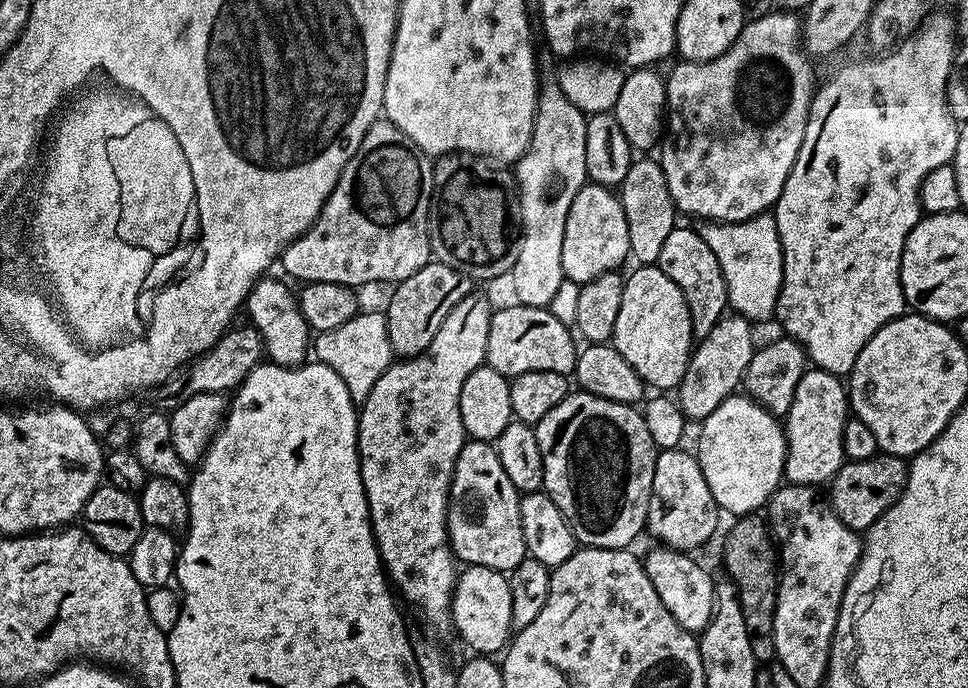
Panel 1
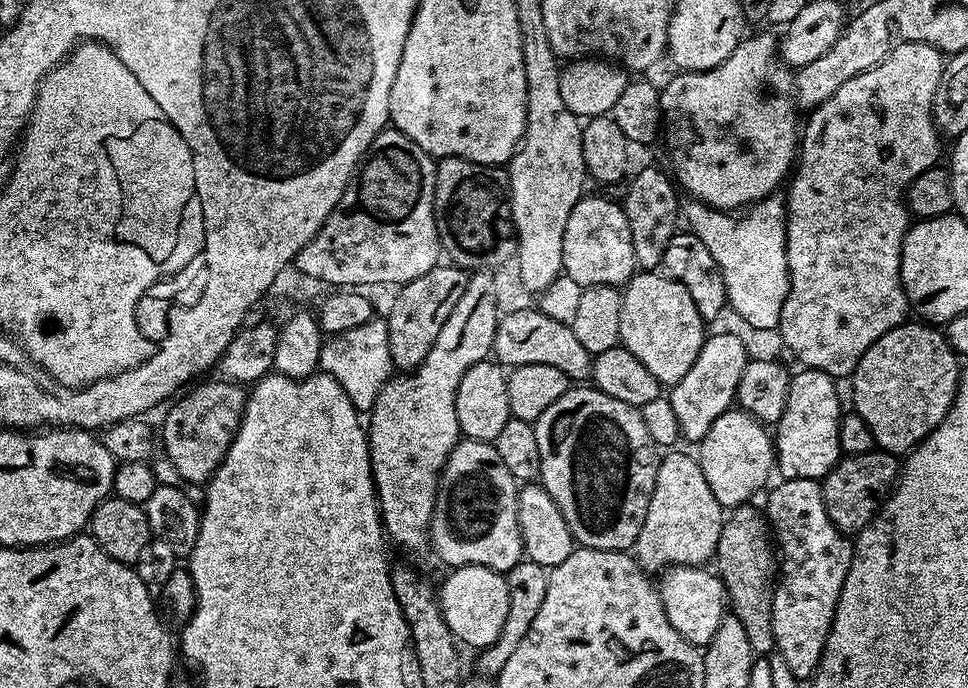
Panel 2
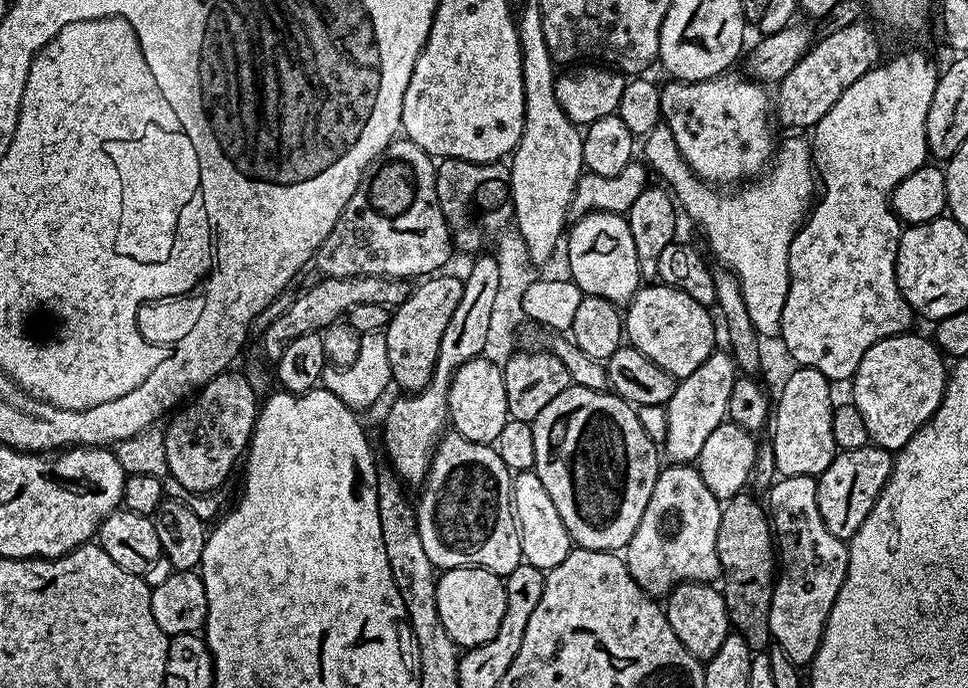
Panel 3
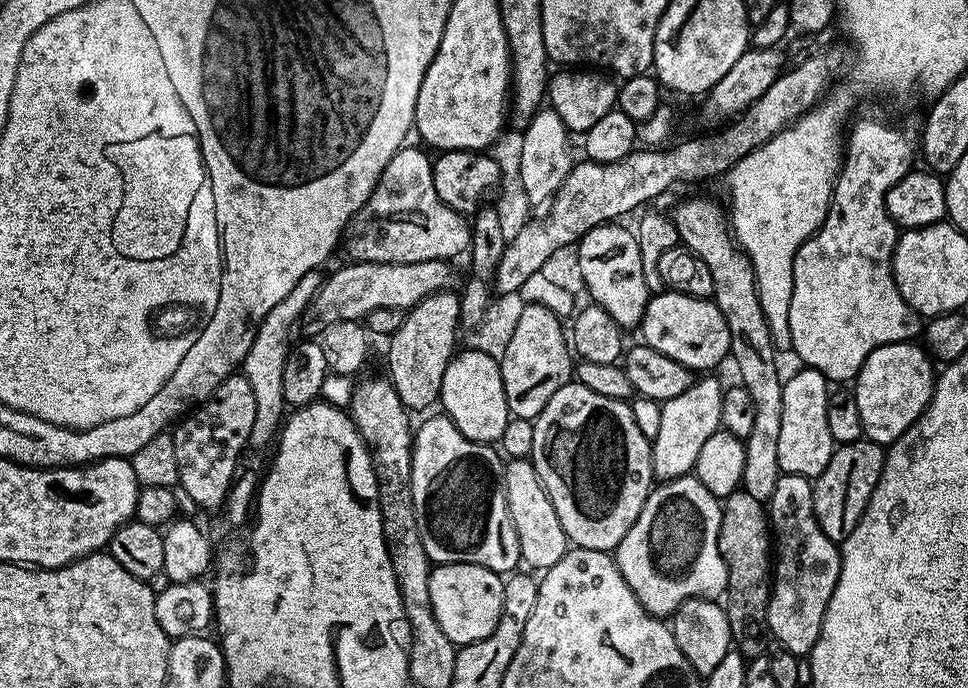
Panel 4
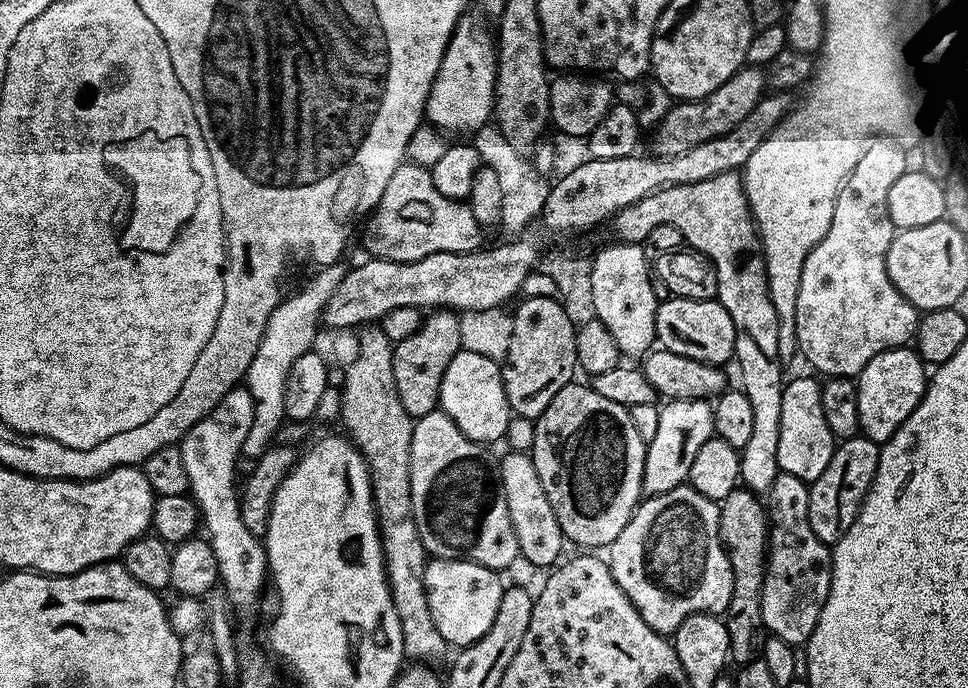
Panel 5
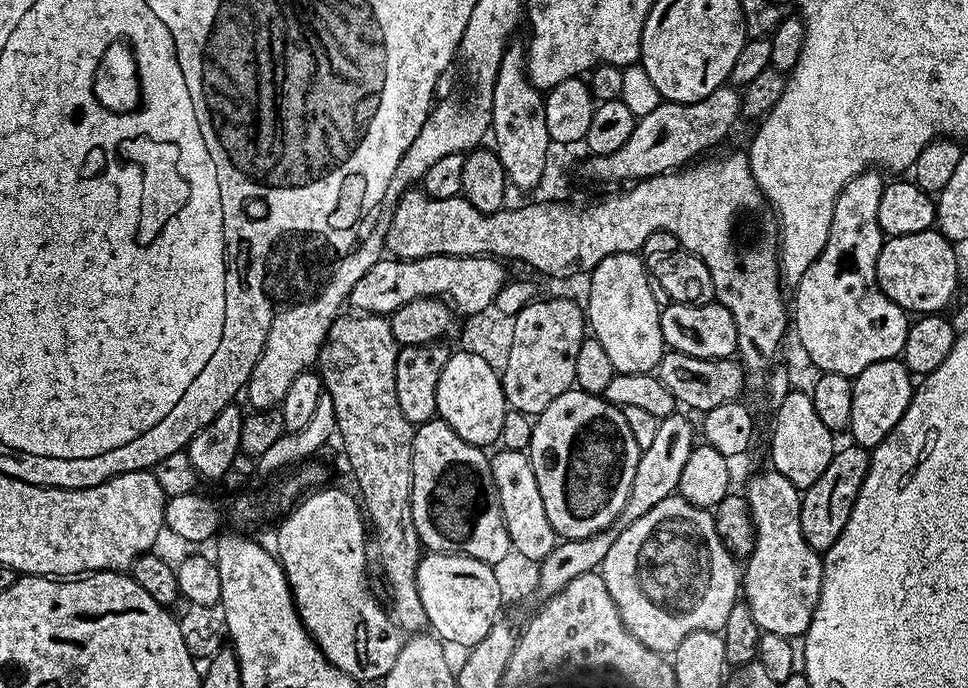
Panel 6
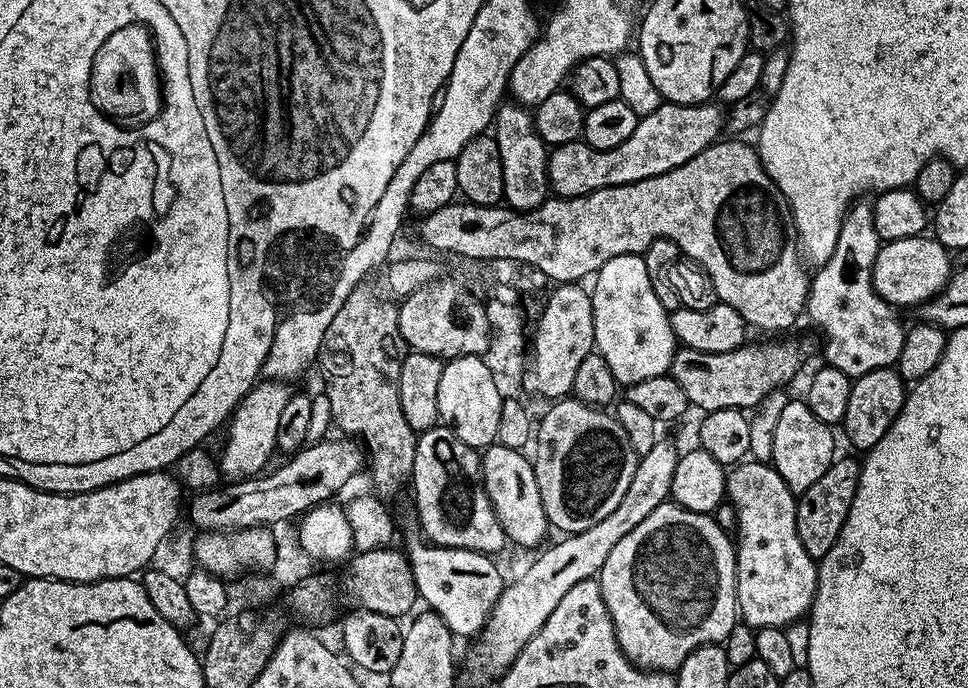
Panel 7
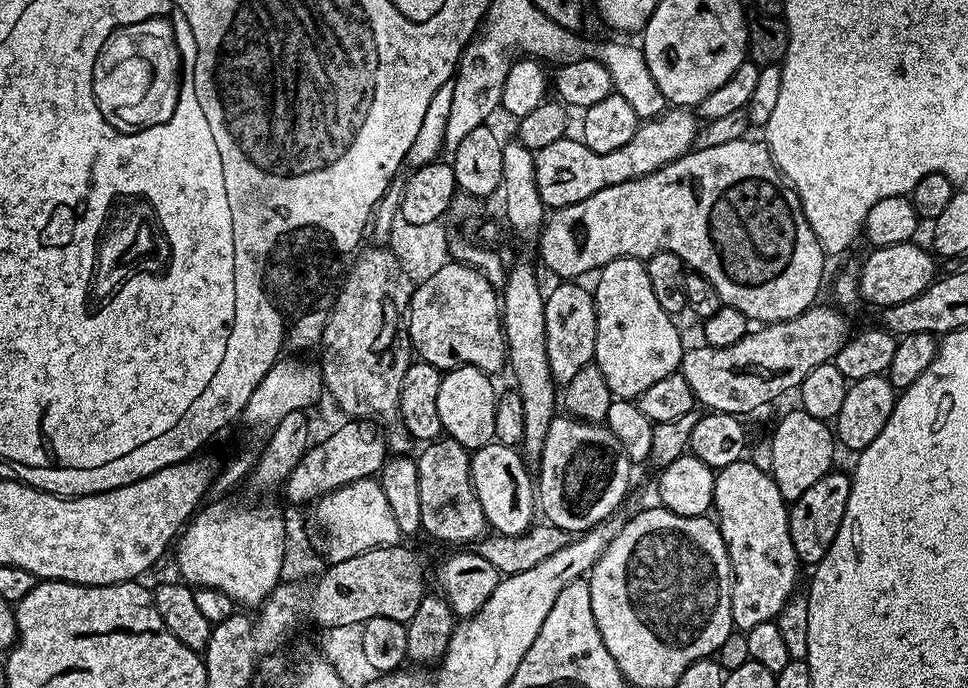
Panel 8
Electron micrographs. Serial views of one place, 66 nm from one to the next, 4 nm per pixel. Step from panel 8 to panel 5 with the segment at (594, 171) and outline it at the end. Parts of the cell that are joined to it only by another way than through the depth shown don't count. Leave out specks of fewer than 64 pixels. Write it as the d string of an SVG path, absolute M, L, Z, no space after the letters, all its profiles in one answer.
M745 66L730 77L718 90L714 90L701 100L686 100L673 103L667 114L655 125L652 136L651 151L657 156L673 156L682 154L694 146L702 146L702 142L710 142L710 138L718 138L722 134L732 132L765 93L765 73L756 66Z

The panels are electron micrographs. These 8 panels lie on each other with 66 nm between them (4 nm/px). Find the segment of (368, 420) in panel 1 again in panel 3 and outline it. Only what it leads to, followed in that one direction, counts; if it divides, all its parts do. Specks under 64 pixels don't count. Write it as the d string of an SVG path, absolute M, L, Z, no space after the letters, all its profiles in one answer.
M495 255L479 256L475 257L477 260L473 262L468 276L463 277L462 298L458 302L454 314L450 314L450 326L446 326L446 334L442 334L442 346L438 346L438 362L434 366L428 385L421 388L419 392L400 394L400 397L389 406L388 413L384 416L384 452L388 455L389 461L387 460L387 463L392 471L400 477L401 481L408 486L411 486L411 484L416 484L415 486L423 485L432 456L436 452L436 446L449 427L448 391L454 374L466 362L477 359L486 346L486 334L490 327L490 310L493 308L494 298L498 294L500 279L498 278L498 262Z

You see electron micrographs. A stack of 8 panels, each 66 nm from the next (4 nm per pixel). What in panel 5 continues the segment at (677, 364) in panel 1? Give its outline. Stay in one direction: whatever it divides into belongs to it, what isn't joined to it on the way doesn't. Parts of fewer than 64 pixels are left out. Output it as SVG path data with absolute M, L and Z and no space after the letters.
M673 296L661 299L656 305L656 338L659 347L667 352L724 366L736 348L738 333L730 314L726 314L726 306L722 306L719 300L691 300Z

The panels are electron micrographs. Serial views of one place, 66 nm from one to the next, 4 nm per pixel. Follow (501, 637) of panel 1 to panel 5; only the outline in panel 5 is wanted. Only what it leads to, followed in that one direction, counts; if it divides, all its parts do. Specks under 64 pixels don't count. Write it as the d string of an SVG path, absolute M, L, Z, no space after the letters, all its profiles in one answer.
M432 558L424 569L424 589L430 614L445 645L467 646L480 640L490 630L502 602L505 585L493 569L459 558Z

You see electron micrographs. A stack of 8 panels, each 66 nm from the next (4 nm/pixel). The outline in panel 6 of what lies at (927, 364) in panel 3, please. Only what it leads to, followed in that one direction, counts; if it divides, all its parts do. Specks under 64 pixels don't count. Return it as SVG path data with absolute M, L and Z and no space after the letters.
M903 359L883 360L874 362L874 366L866 366L862 374L852 380L852 393L854 394L848 432L851 439L861 448L869 450L876 448L894 430L898 418L908 408L914 391L914 377L904 365Z

